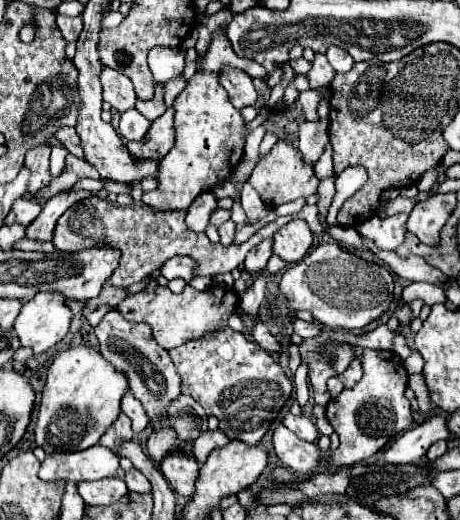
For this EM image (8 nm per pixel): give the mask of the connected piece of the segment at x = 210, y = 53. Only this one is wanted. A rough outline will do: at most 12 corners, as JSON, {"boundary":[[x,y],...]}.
{"boundary":[[219,26],[175,100],[177,142],[153,210],[187,210],[241,162],[245,120],[219,72],[239,58]]}

